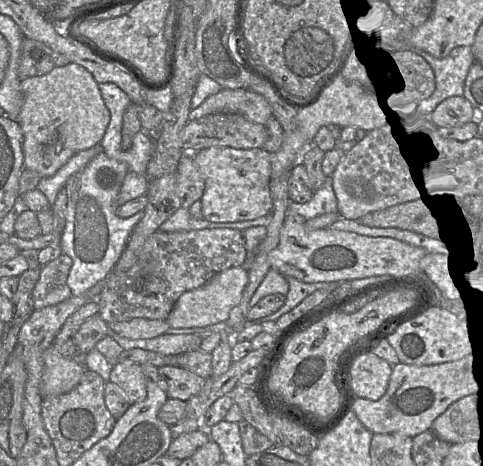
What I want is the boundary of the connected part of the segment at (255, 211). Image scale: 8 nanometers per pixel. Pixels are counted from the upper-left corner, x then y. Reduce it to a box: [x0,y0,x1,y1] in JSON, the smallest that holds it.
[194,146,272,223]

